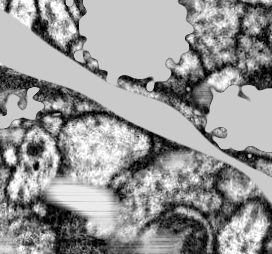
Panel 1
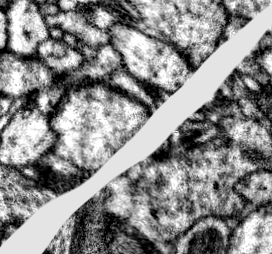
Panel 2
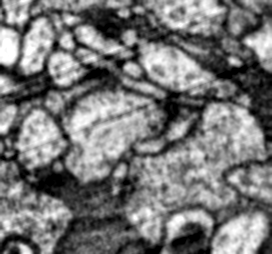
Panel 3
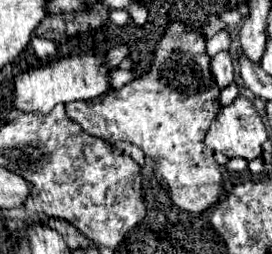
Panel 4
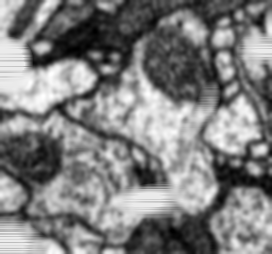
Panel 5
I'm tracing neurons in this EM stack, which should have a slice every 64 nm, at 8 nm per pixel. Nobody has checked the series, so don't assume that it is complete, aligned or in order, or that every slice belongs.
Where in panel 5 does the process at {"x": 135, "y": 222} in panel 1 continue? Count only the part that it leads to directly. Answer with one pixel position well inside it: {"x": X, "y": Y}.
{"x": 60, "y": 161}

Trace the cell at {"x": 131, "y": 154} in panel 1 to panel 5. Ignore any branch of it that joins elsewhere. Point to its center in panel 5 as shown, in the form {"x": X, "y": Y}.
{"x": 166, "y": 91}

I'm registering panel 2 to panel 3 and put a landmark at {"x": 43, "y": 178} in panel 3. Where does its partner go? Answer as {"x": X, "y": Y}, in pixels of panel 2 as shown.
{"x": 27, "y": 166}

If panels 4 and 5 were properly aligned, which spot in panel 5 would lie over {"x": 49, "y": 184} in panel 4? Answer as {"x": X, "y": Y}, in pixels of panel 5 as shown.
{"x": 52, "y": 185}

